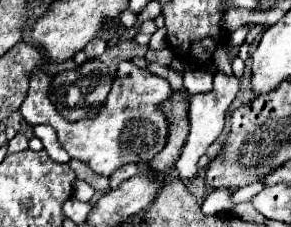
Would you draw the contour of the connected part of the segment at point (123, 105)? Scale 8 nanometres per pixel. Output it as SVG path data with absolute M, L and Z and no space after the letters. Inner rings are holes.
M131 61L119 63L117 77L113 79L113 87L103 103L103 109L97 113L97 117L81 119L75 123L65 121L53 107L49 99L51 79L53 77L41 67L35 67L31 71L29 93L19 107L19 113L31 125L53 125L63 149L73 159L85 161L95 173L109 177L115 169L119 169L125 163L149 163L167 145L169 123L159 105L169 101L173 89L163 77L153 75L149 69L141 69Z

